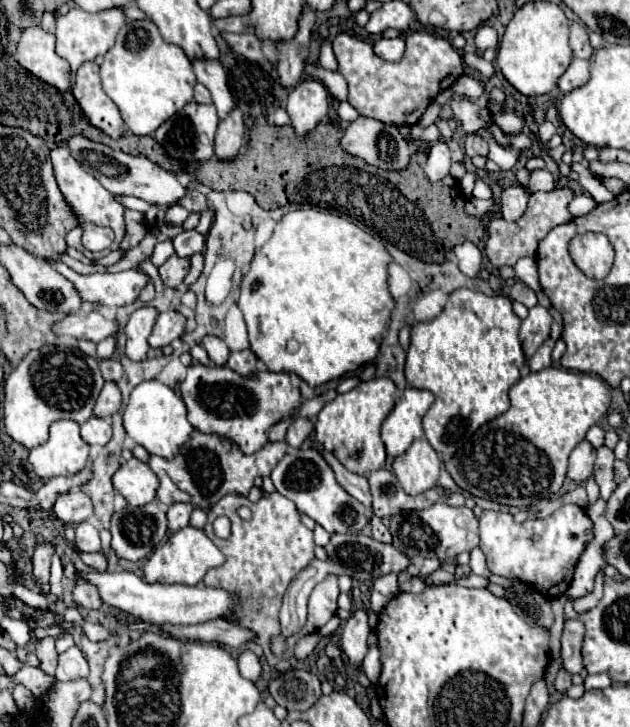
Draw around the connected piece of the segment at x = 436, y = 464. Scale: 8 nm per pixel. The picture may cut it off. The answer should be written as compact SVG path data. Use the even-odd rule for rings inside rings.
M416 439L404 455L394 459L392 467L408 495L420 495L432 489L440 475L440 459L426 439Z

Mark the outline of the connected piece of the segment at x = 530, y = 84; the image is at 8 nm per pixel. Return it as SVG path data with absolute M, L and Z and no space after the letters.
M526 3L524 7L520 7L520 11L514 13L498 45L496 63L504 77L522 95L548 93L556 85L558 77L566 71L572 59L572 49L568 45L568 29L568 19L556 3Z

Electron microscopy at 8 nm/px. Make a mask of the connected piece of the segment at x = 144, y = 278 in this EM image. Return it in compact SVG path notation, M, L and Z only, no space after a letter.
M44 259L48 261L54 269L58 269L62 275L66 275L68 279L72 279L76 283L76 289L80 291L82 299L86 303L92 303L92 305L114 305L114 307L120 307L120 305L128 305L128 303L134 303L138 293L148 285L150 277L144 273L144 271L138 271L138 269L128 269L128 271L120 271L120 273L94 273L94 275L78 275L74 273L70 267L66 267L64 263L56 263L56 261L50 261L50 259Z

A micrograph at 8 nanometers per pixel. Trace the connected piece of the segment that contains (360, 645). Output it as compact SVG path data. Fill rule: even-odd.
M356 609L352 617L346 621L342 629L342 651L348 655L350 665L354 671L360 671L362 659L368 651L368 635L370 635L370 625L368 625L368 615L364 609Z

